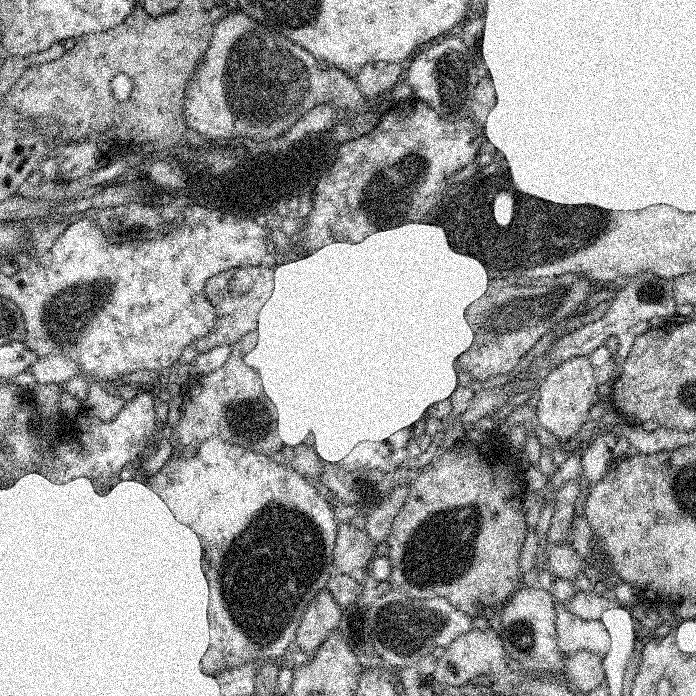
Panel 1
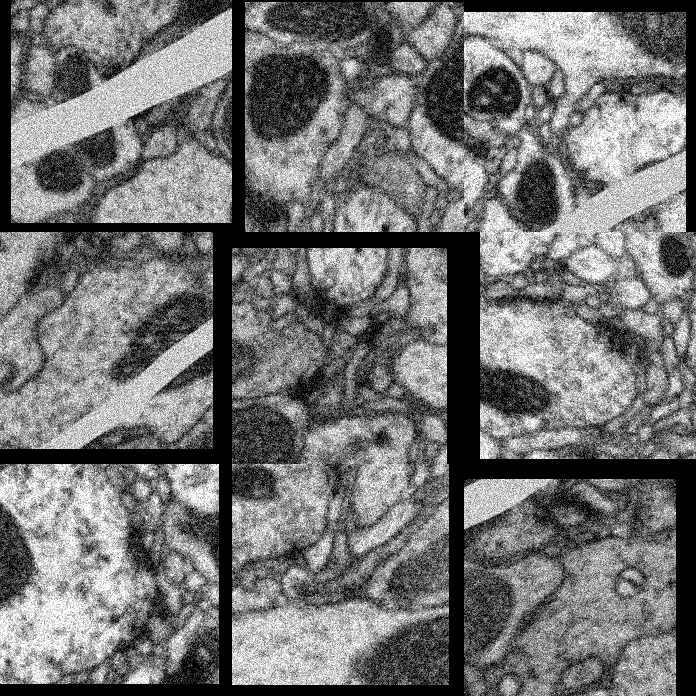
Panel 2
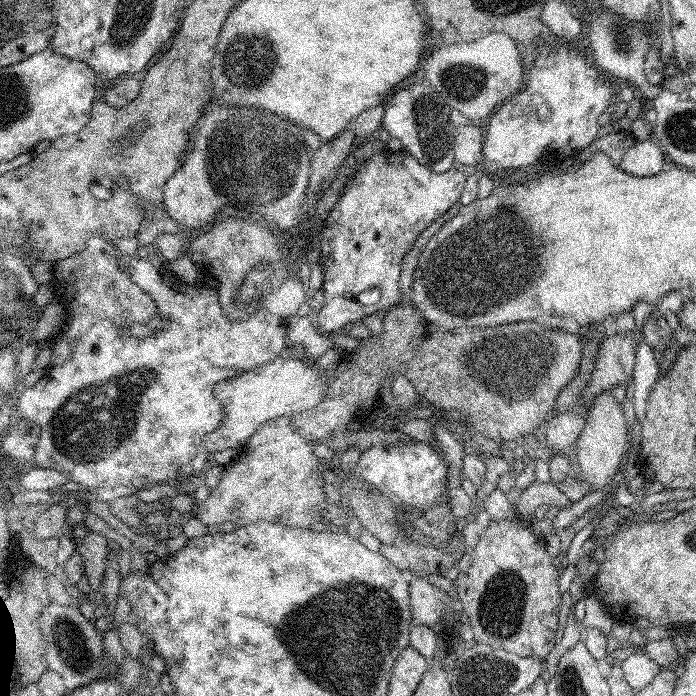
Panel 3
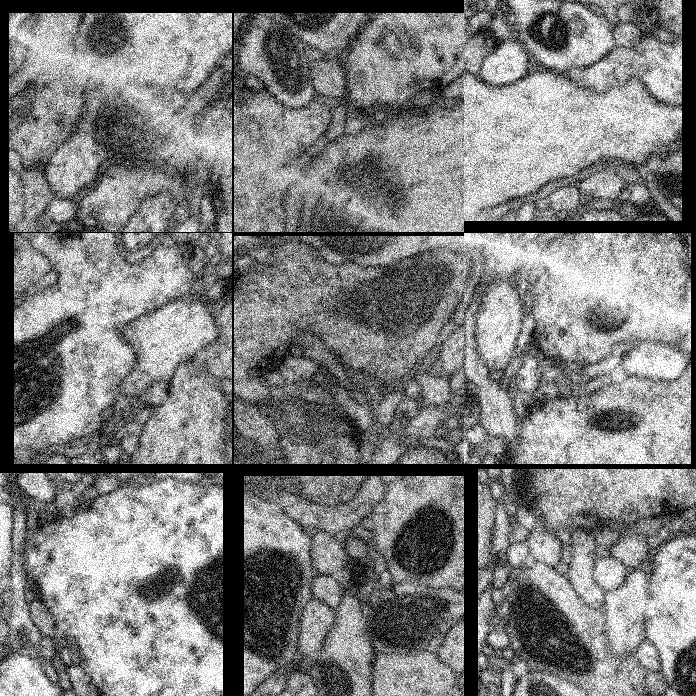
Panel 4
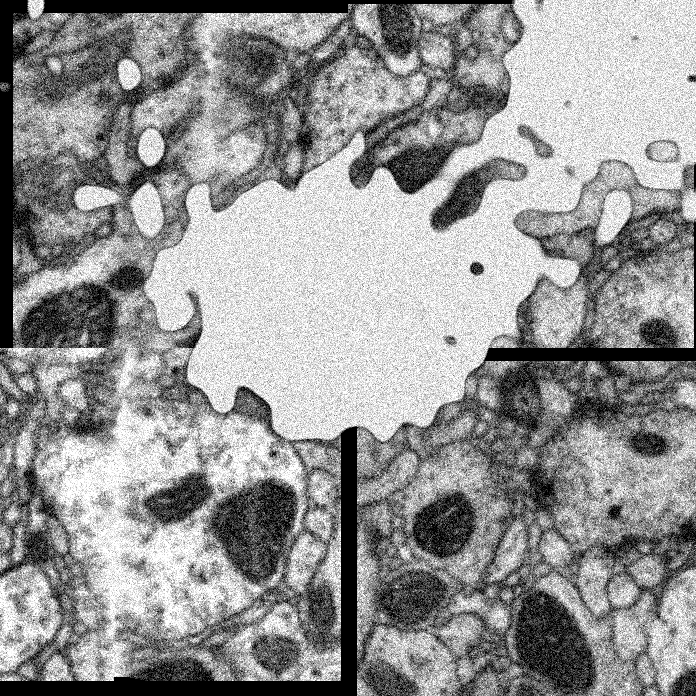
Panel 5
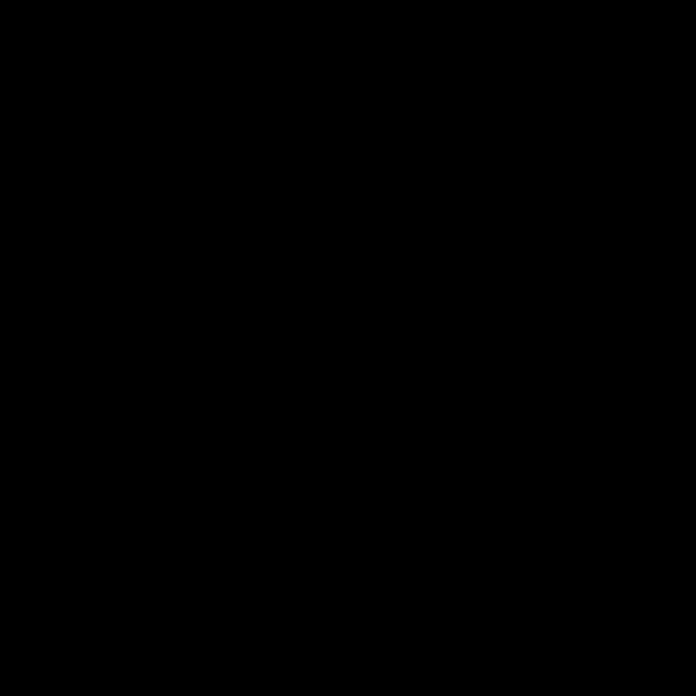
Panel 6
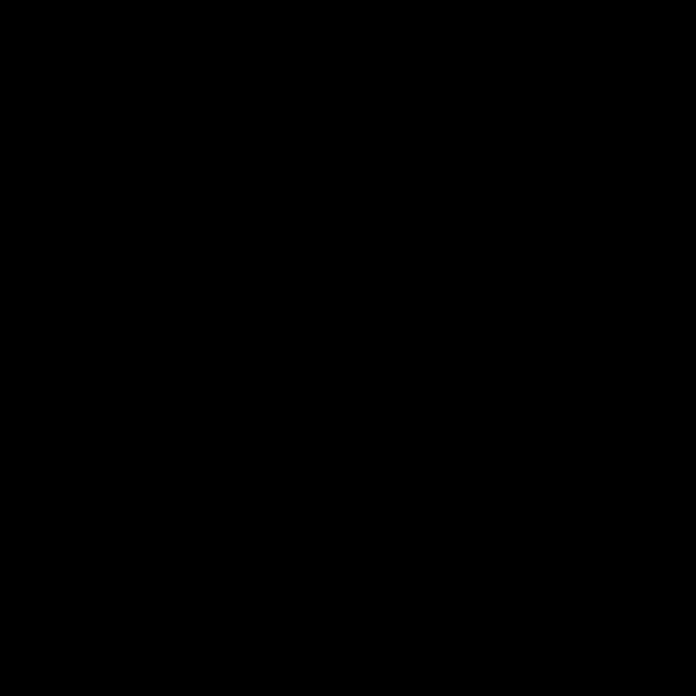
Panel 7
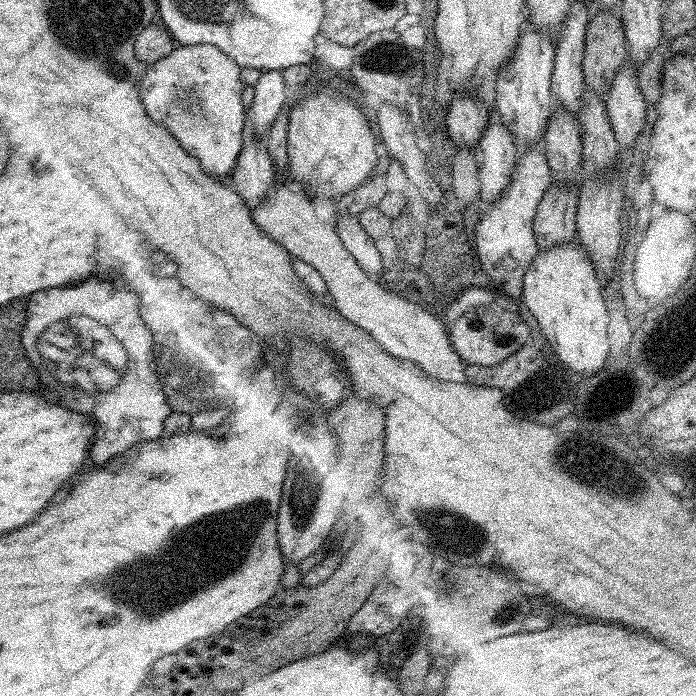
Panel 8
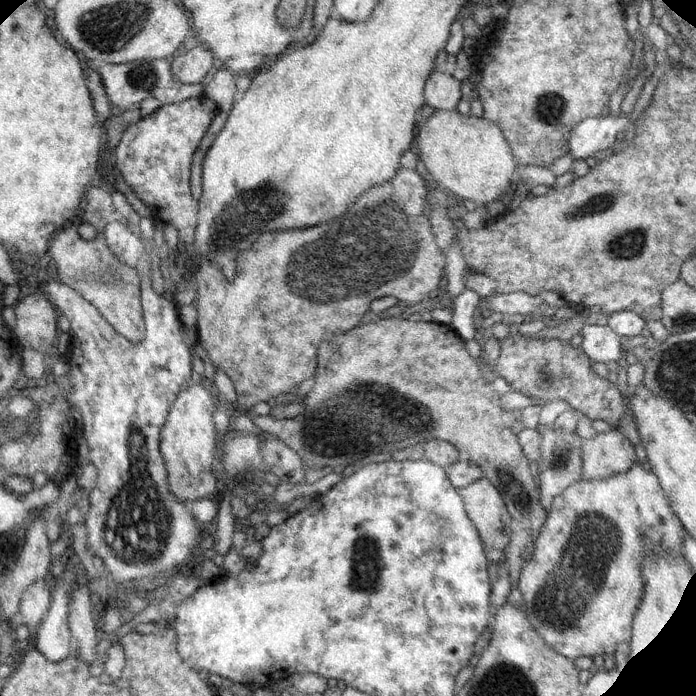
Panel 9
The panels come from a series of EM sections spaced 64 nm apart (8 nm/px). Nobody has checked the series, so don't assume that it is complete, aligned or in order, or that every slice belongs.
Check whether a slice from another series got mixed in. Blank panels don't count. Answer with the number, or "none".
8

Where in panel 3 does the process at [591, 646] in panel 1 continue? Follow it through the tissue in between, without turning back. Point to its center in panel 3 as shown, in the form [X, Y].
[639, 671]

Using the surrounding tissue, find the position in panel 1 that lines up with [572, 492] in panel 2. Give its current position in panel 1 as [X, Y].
[169, 202]

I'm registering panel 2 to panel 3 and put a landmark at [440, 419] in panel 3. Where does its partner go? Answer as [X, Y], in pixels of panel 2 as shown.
[306, 313]

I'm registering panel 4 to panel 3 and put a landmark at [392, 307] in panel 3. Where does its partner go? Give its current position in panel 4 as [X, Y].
[284, 247]

